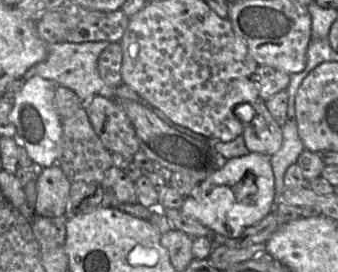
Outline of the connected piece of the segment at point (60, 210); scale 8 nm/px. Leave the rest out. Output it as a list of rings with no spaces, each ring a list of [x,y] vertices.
[[[57,164],[43,168],[37,178],[35,215],[68,216],[70,185],[71,181]]]

